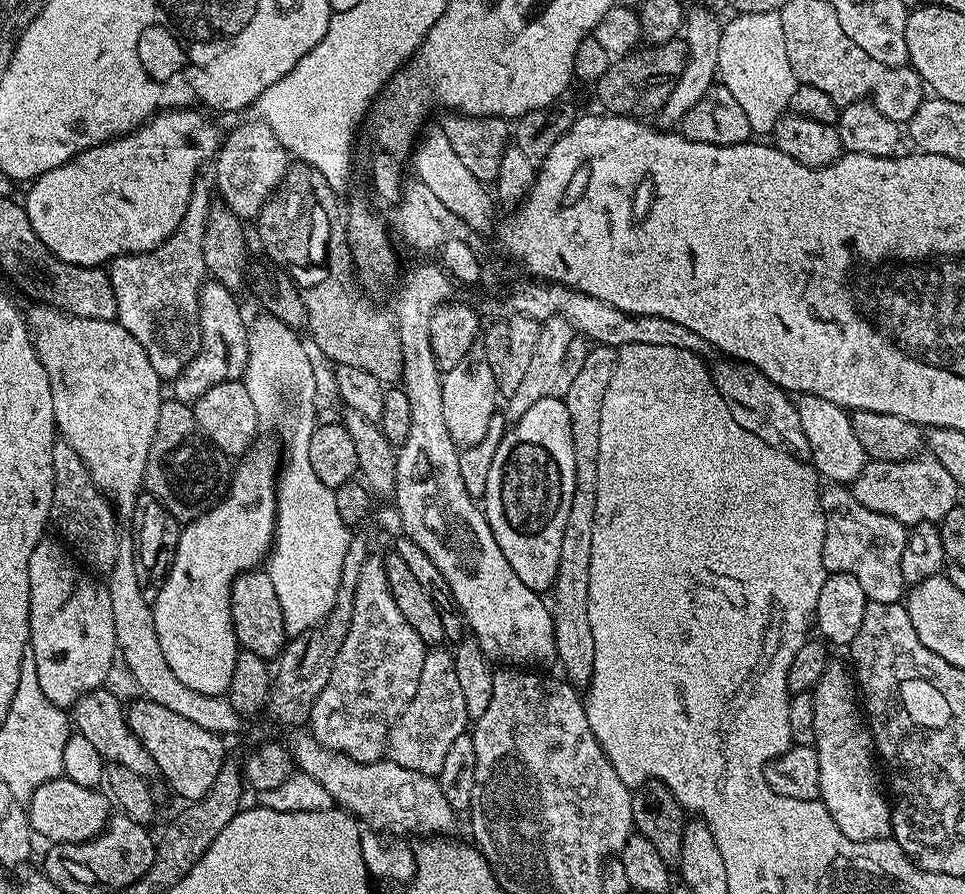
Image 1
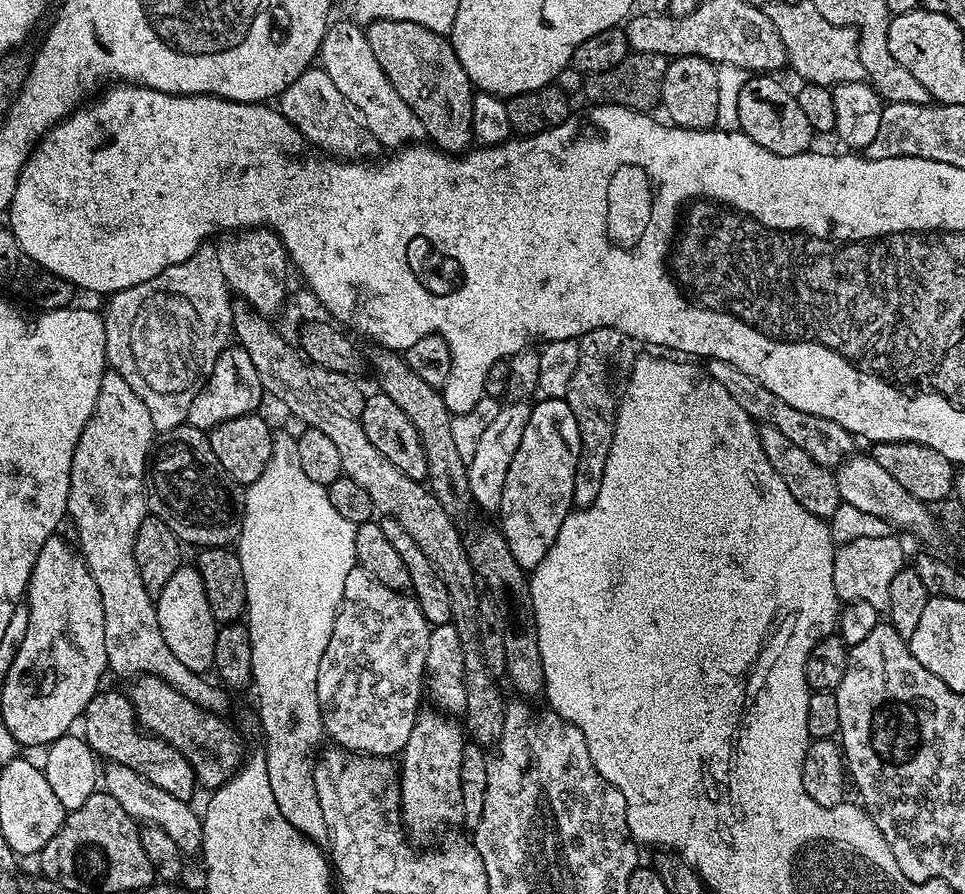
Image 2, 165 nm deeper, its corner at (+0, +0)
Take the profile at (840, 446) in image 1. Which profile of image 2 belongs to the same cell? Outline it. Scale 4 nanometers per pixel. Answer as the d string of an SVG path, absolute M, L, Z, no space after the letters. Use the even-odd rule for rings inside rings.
M852 454L835 469L836 481L838 482L838 494L843 503L854 506L855 510L860 510L866 514L872 514L877 518L887 520L890 525L897 529L905 528L908 532L913 532L916 536L928 536L932 531L937 531L938 524L930 513L929 505L924 501L914 498L906 490L902 490L897 480L890 478L878 462L874 462L871 455Z

